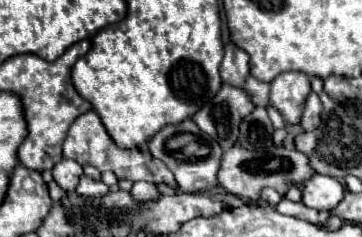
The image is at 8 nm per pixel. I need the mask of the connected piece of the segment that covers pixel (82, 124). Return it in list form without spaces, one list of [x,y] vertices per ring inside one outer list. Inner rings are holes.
[[[87,111],[81,117],[77,117],[63,141],[63,157],[77,161],[81,167],[93,165],[99,171],[113,171],[117,179],[129,179],[129,181],[149,181],[149,183],[165,183],[169,187],[177,187],[177,181],[169,167],[161,161],[155,159],[149,151],[141,149],[119,149],[113,139],[109,137],[107,129],[103,127],[99,115],[95,111]]]

